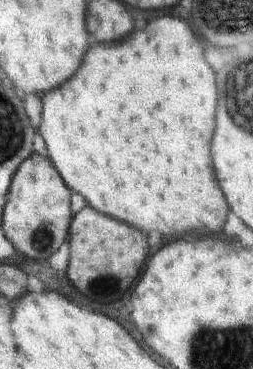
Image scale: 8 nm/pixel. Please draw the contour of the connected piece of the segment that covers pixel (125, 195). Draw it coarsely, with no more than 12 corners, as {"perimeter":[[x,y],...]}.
{"perimeter":[[181,18],[93,44],[39,134],[95,210],[217,232],[213,68]]}

